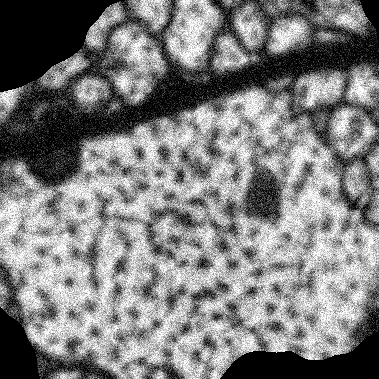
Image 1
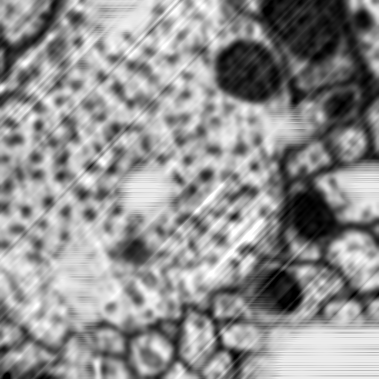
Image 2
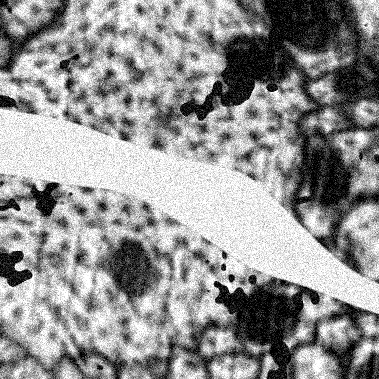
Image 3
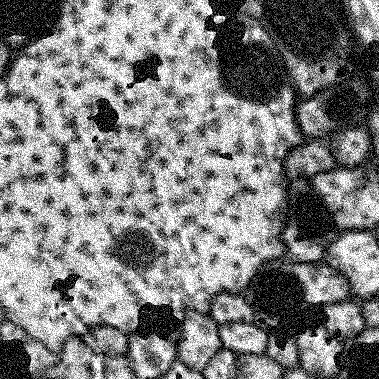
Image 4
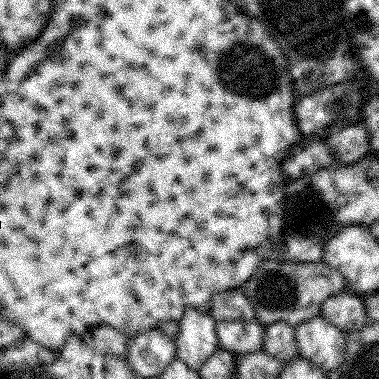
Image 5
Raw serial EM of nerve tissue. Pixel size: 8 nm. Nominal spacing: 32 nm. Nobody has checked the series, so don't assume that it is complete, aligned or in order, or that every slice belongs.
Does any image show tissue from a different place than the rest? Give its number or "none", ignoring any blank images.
none

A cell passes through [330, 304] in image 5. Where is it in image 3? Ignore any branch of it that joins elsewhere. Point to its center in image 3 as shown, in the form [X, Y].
[340, 332]

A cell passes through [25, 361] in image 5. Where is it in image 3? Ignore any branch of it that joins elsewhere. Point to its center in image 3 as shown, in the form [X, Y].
[14, 378]

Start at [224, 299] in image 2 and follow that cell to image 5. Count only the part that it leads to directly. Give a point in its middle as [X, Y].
[228, 305]

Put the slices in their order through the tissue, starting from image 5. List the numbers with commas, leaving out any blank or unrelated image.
5, 2, 1, 4, 3

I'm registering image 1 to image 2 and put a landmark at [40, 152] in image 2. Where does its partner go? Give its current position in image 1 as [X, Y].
[210, 314]

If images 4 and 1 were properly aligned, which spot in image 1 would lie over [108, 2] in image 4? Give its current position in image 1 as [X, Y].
[46, 315]

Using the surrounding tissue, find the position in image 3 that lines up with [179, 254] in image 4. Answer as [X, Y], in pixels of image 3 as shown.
[169, 279]

